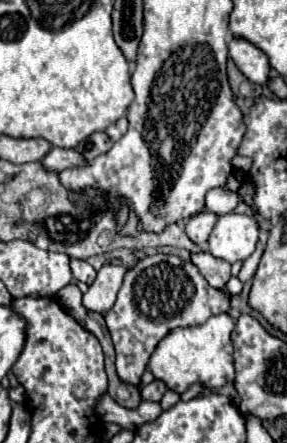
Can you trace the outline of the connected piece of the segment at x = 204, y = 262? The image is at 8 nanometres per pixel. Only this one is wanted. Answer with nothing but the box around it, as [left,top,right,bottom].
[191,252,231,288]

